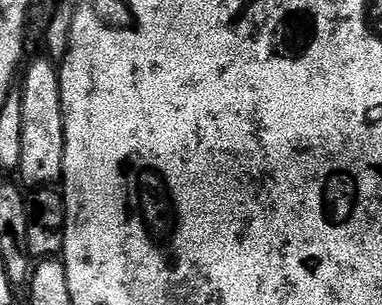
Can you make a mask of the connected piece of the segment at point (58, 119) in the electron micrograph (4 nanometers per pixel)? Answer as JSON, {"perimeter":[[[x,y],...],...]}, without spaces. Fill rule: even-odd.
{"perimeter":[[[47,57],[36,59],[26,67],[22,71],[24,84],[18,87],[22,101],[22,161],[18,168],[21,179],[19,182],[28,189],[52,189],[64,178],[66,153],[60,72],[57,64]]]}

